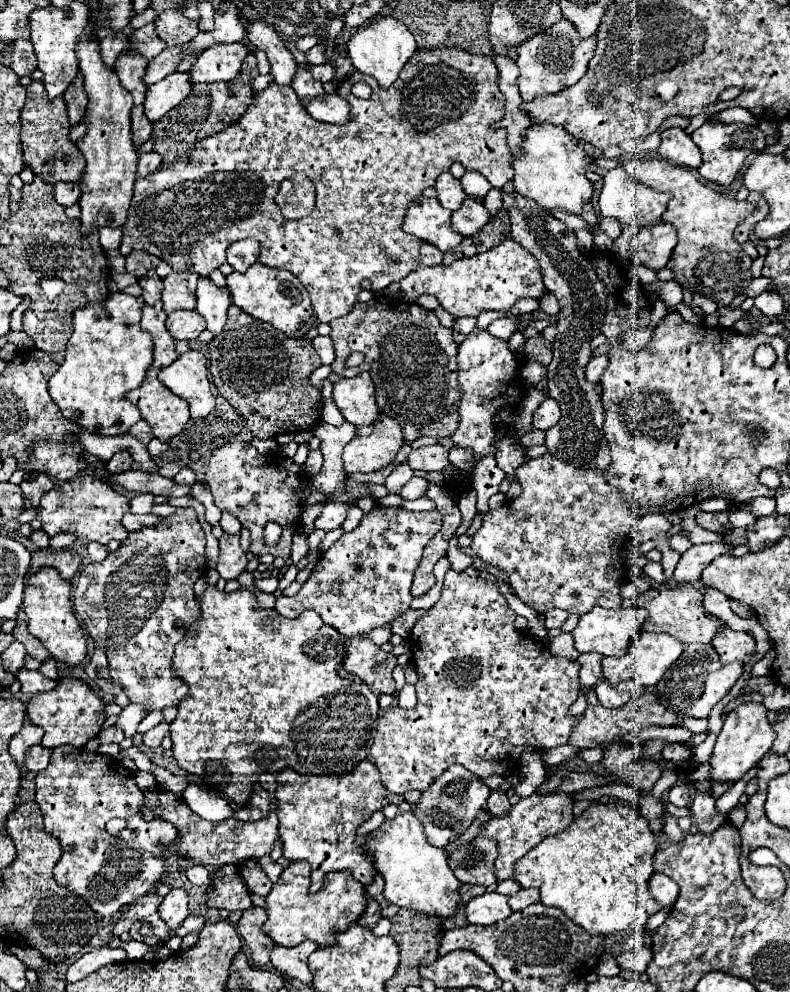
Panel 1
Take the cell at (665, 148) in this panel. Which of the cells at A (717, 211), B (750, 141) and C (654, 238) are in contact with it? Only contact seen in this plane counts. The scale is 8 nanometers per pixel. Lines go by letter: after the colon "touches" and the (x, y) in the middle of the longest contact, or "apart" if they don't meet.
A: touches (677, 164)
B: touches (699, 149)
C: apart

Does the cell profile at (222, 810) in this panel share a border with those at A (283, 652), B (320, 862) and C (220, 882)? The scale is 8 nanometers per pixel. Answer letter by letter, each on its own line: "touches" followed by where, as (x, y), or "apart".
A: touches (216, 792)
B: apart
C: apart

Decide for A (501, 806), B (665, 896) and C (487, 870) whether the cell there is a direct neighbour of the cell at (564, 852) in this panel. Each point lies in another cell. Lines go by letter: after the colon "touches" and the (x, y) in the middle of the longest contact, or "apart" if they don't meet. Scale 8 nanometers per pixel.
A: apart
B: touches (651, 894)
C: apart

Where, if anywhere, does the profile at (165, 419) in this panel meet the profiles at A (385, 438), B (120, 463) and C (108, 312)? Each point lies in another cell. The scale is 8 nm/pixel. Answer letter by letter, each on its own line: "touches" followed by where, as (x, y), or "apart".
A: apart
B: apart
C: touches (134, 389)

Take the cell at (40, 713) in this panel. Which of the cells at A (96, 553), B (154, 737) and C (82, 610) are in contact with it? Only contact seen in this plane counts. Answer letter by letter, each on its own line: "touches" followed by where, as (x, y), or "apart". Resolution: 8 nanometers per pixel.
A: apart
B: apart
C: apart

